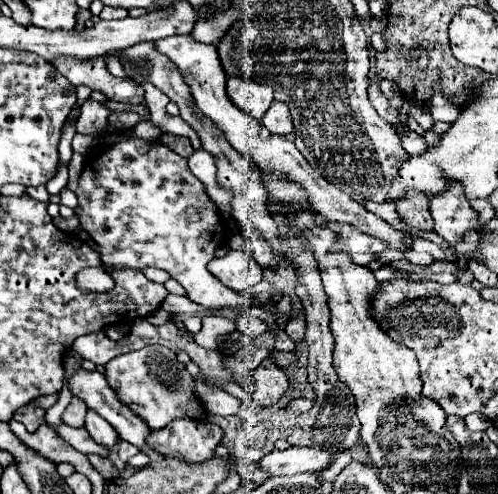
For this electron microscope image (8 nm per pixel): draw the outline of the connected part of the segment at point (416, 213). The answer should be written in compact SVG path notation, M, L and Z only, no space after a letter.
M409 189L403 199L399 199L397 211L401 213L403 221L419 231L433 231L433 217L429 213L427 195L415 189Z

